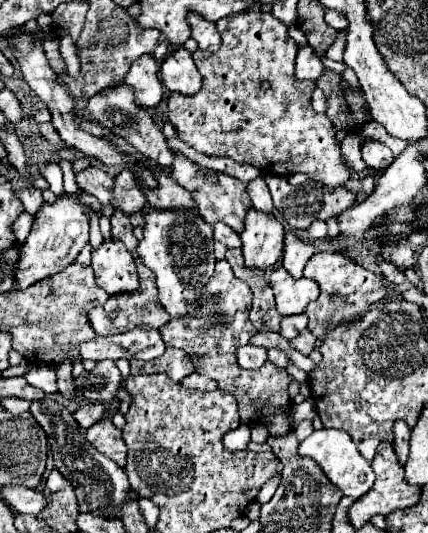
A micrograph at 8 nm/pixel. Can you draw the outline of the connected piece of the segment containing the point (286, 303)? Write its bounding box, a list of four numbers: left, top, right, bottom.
[269,267,319,317]

